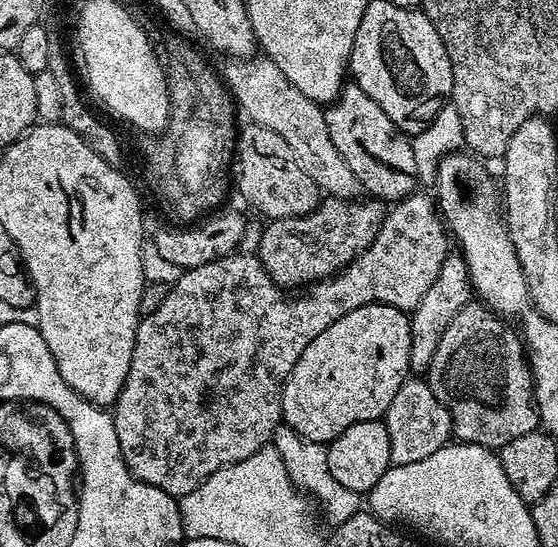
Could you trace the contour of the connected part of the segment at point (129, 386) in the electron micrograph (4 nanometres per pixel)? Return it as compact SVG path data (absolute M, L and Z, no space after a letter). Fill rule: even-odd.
M415 193L406 196L405 199L397 200L387 210L386 218L382 220L372 245L368 245L368 249L364 249L362 255L337 275L331 275L330 278L323 279L321 283L311 283L301 293L295 294L298 295L295 299L290 296L293 294L278 287L272 281L272 277L268 277L264 265L254 253L226 255L222 259L208 261L208 265L183 270L179 279L169 284L167 291L170 292L159 301L158 308L151 315L143 314L139 318L136 341L132 349L132 365L128 369L128 377L124 381L122 391L118 394L118 402L112 411L116 437L120 441L120 449L127 469L142 483L156 485L156 489L164 489L164 493L181 497L192 489L196 489L199 483L203 483L221 467L236 461L244 461L244 457L252 457L252 453L267 446L274 438L275 429L282 423L282 387L286 383L286 378L292 373L296 361L300 361L300 353L304 353L304 349L308 349L308 345L312 345L312 341L316 341L316 337L320 337L320 333L324 333L324 329L328 329L332 321L340 321L344 313L352 313L352 309L360 309L369 303L383 303L409 313L416 309L416 305L420 305L424 293L428 293L432 281L436 281L436 273L440 273L440 265L444 265L446 256L451 254L452 243L448 238L448 228L439 208L431 196L430 199L426 195Z

